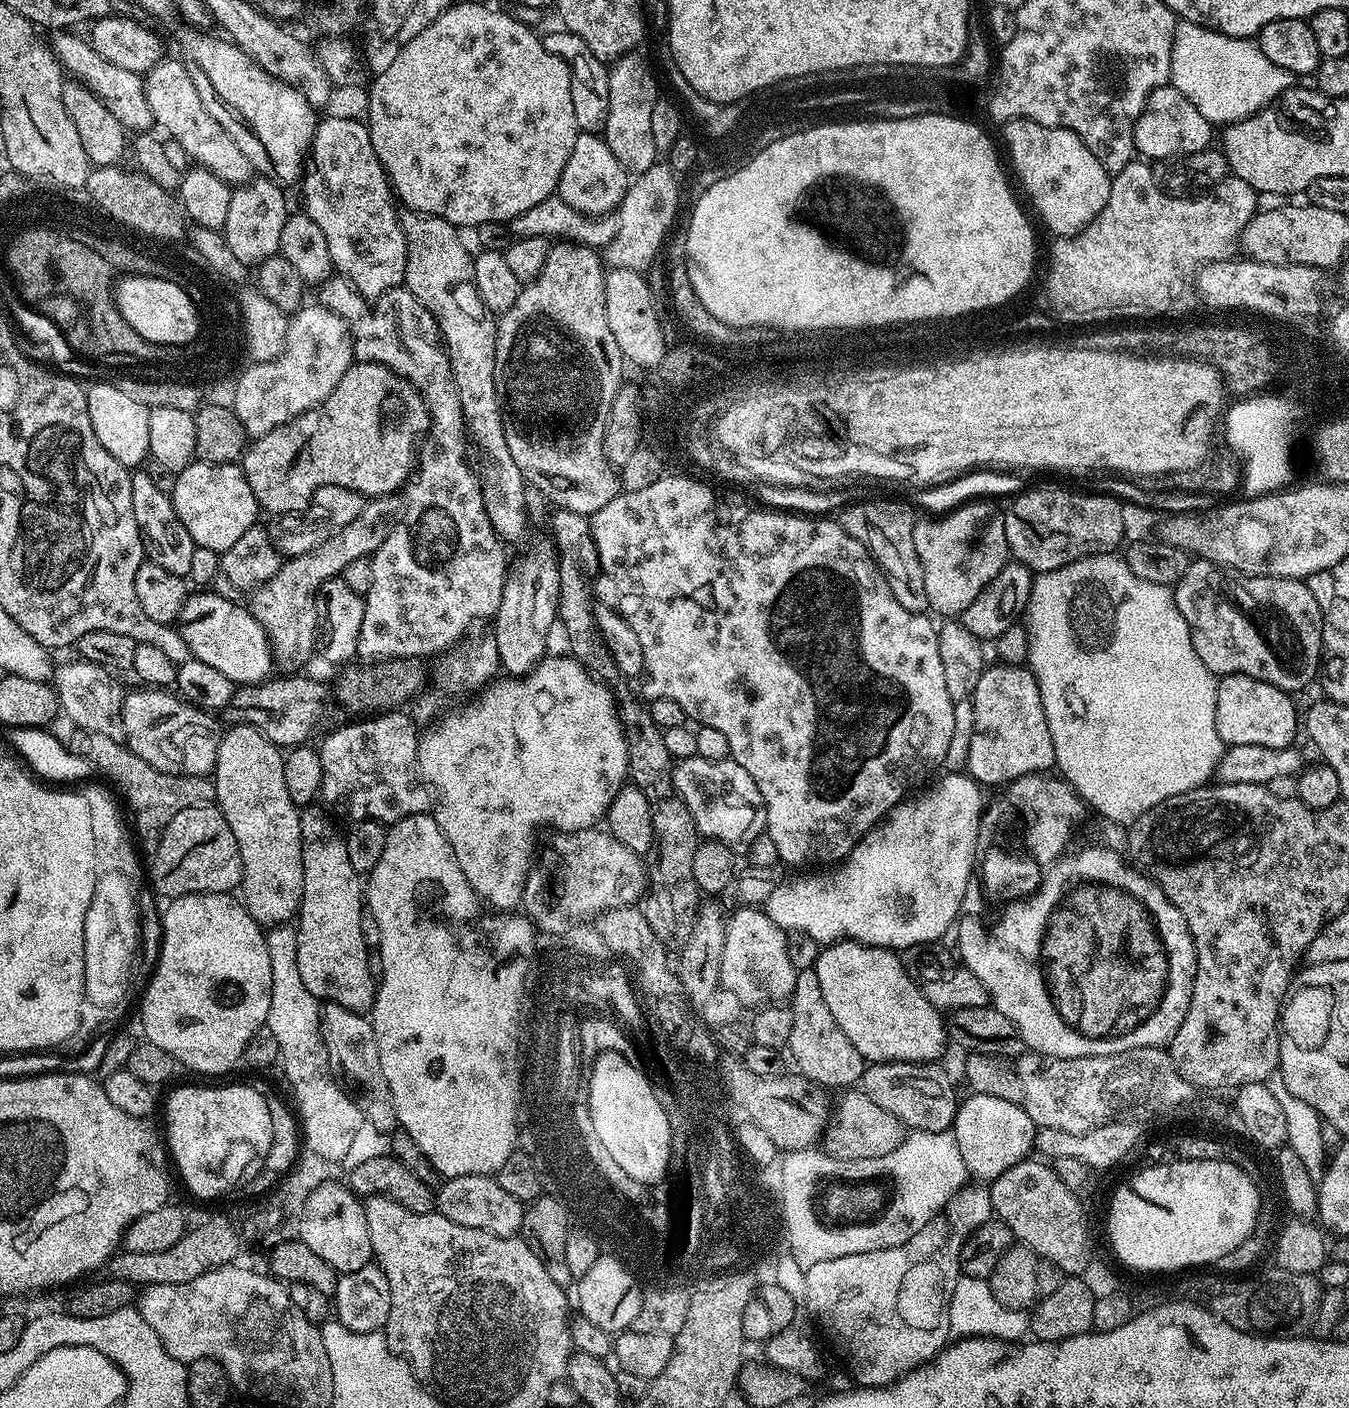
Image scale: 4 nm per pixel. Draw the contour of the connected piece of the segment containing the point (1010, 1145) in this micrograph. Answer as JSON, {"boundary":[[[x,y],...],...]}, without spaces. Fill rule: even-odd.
{"boundary":[[[972,1094],[969,1097],[965,1104],[963,1101],[956,1109],[954,1133],[969,1173],[991,1182],[1010,1170],[1010,1166],[1029,1159],[1038,1129],[1021,1105],[993,1096]]]}

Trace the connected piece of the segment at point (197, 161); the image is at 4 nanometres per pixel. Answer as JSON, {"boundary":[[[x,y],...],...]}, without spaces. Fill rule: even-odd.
{"boundary":[[[165,58],[152,67],[143,77],[144,97],[152,111],[153,119],[157,125],[168,131],[171,139],[182,144],[189,161],[193,165],[210,170],[218,174],[227,184],[239,186],[253,179],[254,169],[250,158],[238,150],[234,138],[222,130],[222,126],[210,114],[206,106],[202,106],[202,98],[198,98],[198,90],[192,81],[187,67],[176,60]]]}

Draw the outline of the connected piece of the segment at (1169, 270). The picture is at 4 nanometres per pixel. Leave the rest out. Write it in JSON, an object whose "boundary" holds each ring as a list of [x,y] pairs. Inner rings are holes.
{"boundary":[[[1133,158],[1124,169],[1112,176],[1110,198],[1103,210],[1076,235],[1066,236],[1055,241],[1056,245],[1052,248],[1052,261],[1048,264],[1048,296],[1046,292],[1046,300],[1050,308],[1050,303],[1052,303],[1053,310],[1062,319],[1069,320],[1072,324],[1094,324],[1090,326],[1100,326],[1104,324],[1102,323],[1103,320],[1127,321],[1124,320],[1127,316],[1172,316],[1175,312],[1188,312],[1195,304],[1198,304],[1196,290],[1197,271],[1203,268],[1205,264],[1215,260],[1227,260],[1237,251],[1240,235],[1243,234],[1244,227],[1250,223],[1258,211],[1258,205],[1256,205],[1258,193],[1251,186],[1230,174],[1220,184],[1216,185],[1211,194],[1197,195],[1200,196],[1197,200],[1183,200],[1185,198],[1183,195],[1169,194],[1164,191],[1157,173],[1155,171],[1152,173],[1151,167],[1153,168],[1151,163],[1145,162],[1140,158]]]}

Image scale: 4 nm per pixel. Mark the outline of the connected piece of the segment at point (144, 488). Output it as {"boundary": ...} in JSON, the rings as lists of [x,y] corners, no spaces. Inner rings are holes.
{"boundary":[[[133,471],[130,482],[130,506],[134,506],[134,522],[138,522],[144,555],[147,560],[154,562],[154,566],[162,566],[162,570],[170,570],[170,574],[187,578],[196,544],[190,538],[190,530],[182,526],[182,520],[172,505],[171,495],[165,489],[163,492],[159,482],[144,471]]]}

